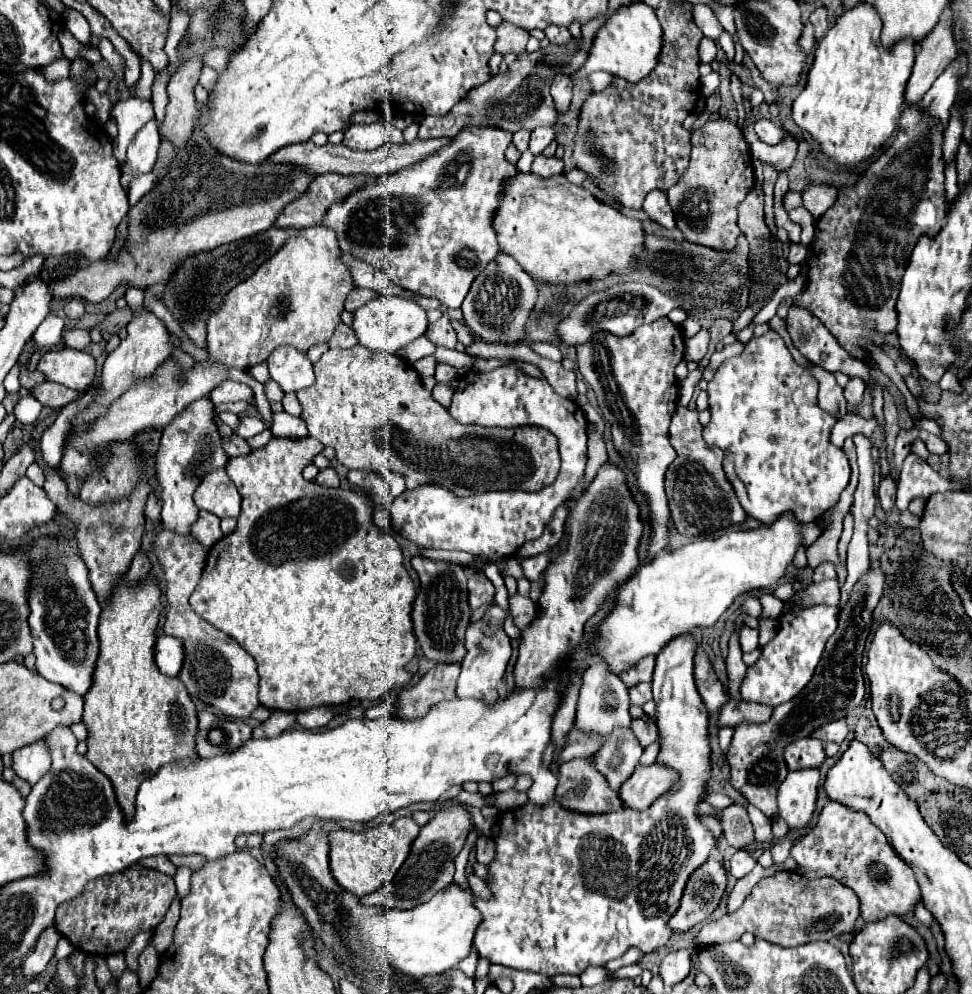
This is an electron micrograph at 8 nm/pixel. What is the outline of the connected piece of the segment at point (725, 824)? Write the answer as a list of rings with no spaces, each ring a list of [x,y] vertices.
[[[698,802],[696,808],[698,808],[698,814],[706,814],[706,816],[712,814],[718,818],[718,822],[722,826],[722,834],[730,846],[744,848],[746,844],[750,844],[754,840],[754,828],[750,824],[746,808],[742,808],[738,804],[730,804],[728,808],[716,810],[708,802]]]

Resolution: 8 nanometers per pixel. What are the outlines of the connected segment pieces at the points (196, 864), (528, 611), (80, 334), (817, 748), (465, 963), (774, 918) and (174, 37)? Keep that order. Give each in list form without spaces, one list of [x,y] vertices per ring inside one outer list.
[[[170,856],[170,860],[176,864],[176,866],[188,866],[190,870],[196,870],[202,866],[204,858],[202,856]]]
[[[520,594],[510,596],[510,608],[512,608],[514,624],[520,630],[526,630],[538,618],[538,612],[540,612],[540,606],[534,600],[530,600],[528,596],[520,596]]]
[[[70,330],[70,332],[64,334],[64,340],[66,340],[66,346],[70,346],[70,348],[78,348],[78,350],[88,348],[88,344],[92,342],[88,330]]]
[[[800,738],[792,742],[784,752],[786,764],[790,770],[804,770],[804,768],[818,768],[826,760],[824,744],[816,738]]]
[[[472,950],[472,952],[470,952],[470,956],[466,956],[466,958],[458,964],[458,968],[460,968],[466,976],[474,976],[476,962],[478,962],[478,952],[476,952],[476,950]]]
[[[782,870],[774,876],[762,878],[752,892],[746,896],[740,910],[728,914],[716,922],[706,924],[694,938],[696,946],[722,944],[738,940],[744,932],[752,932],[756,938],[764,938],[786,948],[814,942],[814,940],[832,940],[842,934],[850,934],[860,916],[858,896],[840,884],[836,878],[824,876],[808,880],[798,872]]]
[[[172,8],[172,18],[170,18],[170,30],[168,30],[168,38],[166,38],[166,54],[168,54],[168,62],[174,62],[178,58],[178,52],[176,52],[176,46],[180,42],[180,38],[184,36],[186,28],[188,28],[188,16],[178,12],[176,8]]]

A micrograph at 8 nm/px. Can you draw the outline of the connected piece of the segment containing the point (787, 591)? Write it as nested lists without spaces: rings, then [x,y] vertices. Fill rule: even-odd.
[[[788,581],[783,585],[779,585],[777,590],[773,592],[773,595],[777,596],[781,601],[789,602],[795,593],[794,582]]]

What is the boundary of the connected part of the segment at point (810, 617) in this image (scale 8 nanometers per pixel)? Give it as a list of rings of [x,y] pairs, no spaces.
[[[796,606],[792,612],[782,614],[778,618],[776,636],[764,646],[762,658],[758,658],[758,662],[750,666],[746,672],[746,678],[740,686],[742,700],[778,706],[798,696],[804,690],[804,686],[812,680],[814,670],[824,654],[826,642],[836,632],[836,628],[838,628],[838,608]]]

